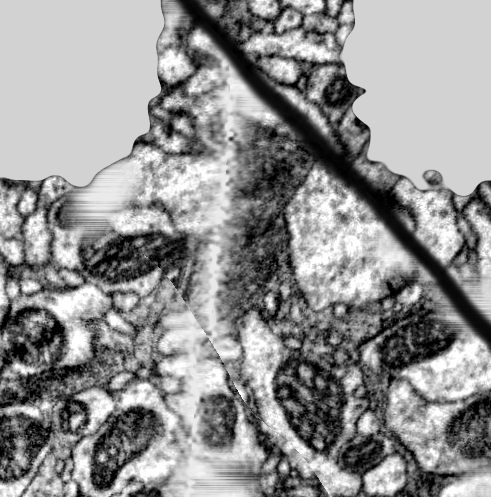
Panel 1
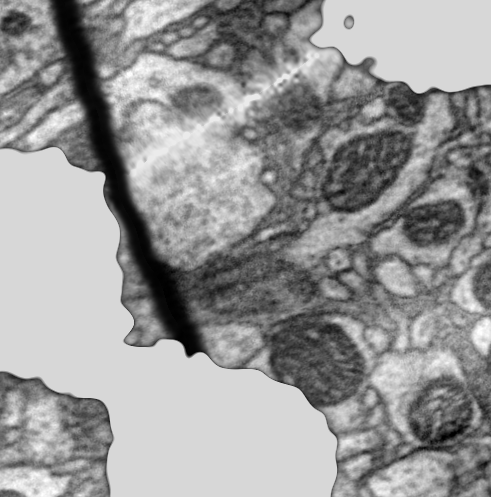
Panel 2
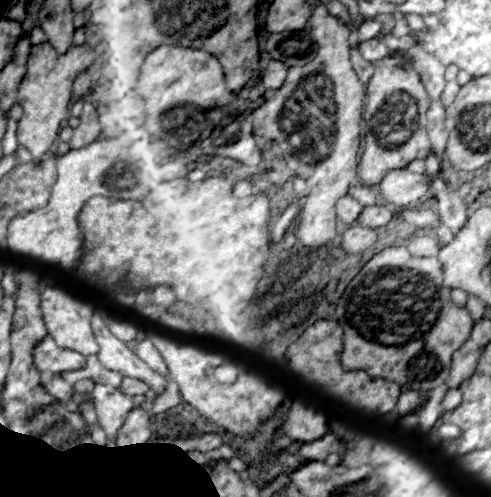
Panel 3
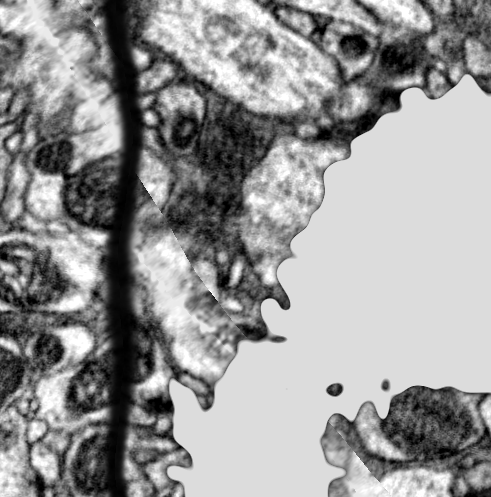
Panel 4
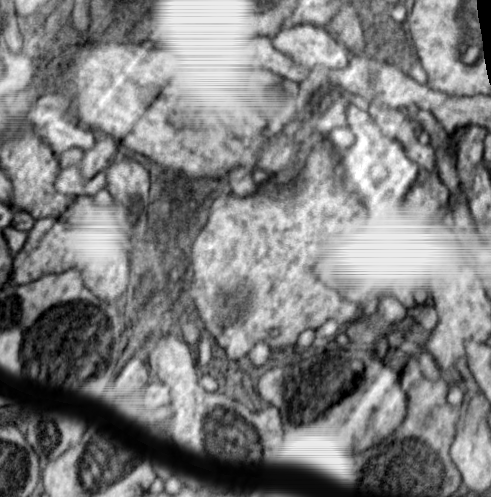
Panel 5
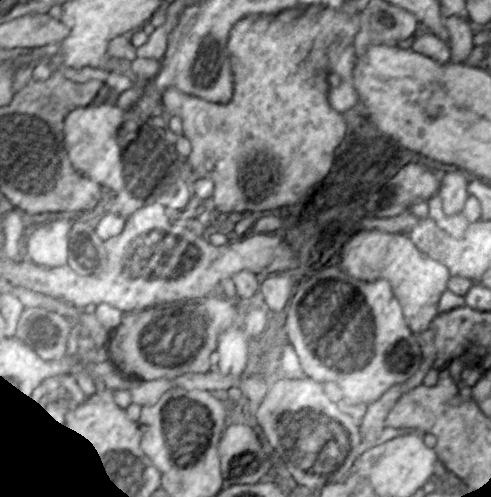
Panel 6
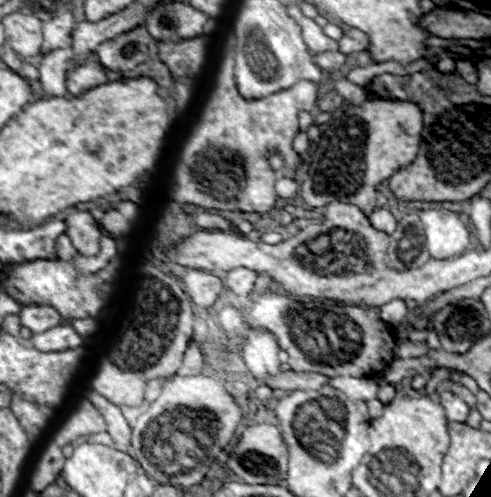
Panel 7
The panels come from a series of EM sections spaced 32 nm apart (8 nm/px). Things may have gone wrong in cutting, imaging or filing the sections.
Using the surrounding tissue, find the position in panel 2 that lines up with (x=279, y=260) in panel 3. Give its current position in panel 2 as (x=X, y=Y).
(x=251, y=255)

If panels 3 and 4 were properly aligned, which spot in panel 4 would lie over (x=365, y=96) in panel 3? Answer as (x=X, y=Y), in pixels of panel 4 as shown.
(x=169, y=360)

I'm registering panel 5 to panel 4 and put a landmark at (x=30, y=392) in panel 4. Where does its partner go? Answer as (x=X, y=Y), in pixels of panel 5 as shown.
(x=39, y=484)

